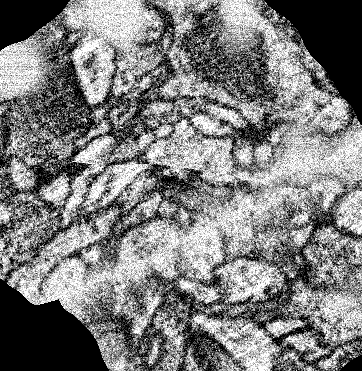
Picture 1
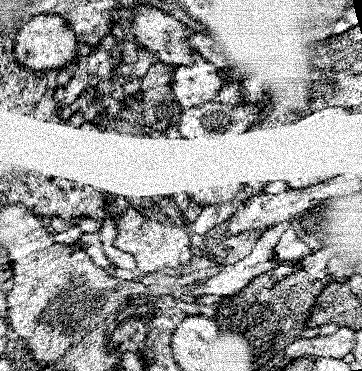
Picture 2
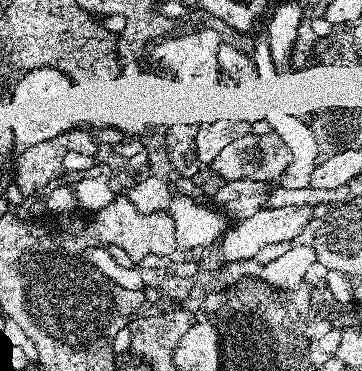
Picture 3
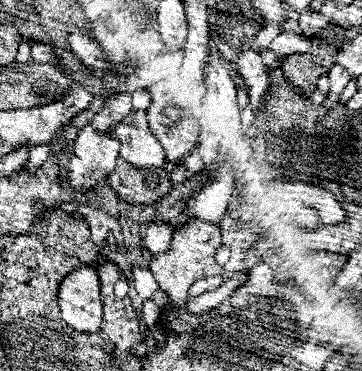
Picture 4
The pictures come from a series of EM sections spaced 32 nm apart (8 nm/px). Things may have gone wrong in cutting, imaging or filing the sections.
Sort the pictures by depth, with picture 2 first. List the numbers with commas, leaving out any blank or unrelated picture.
2, 1, 4, 3

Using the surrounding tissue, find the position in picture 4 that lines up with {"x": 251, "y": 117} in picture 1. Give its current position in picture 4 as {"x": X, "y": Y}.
{"x": 187, "y": 323}

